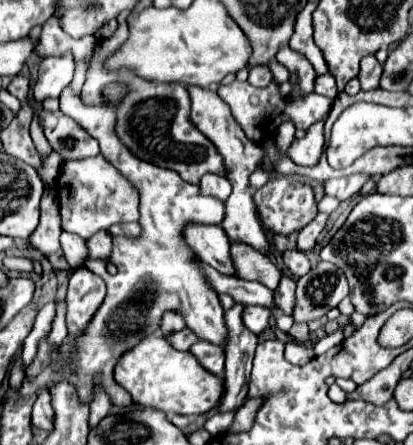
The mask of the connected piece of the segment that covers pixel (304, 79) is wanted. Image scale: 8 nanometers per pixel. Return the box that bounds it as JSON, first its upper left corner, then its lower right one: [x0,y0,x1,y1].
[276,44,316,98]

